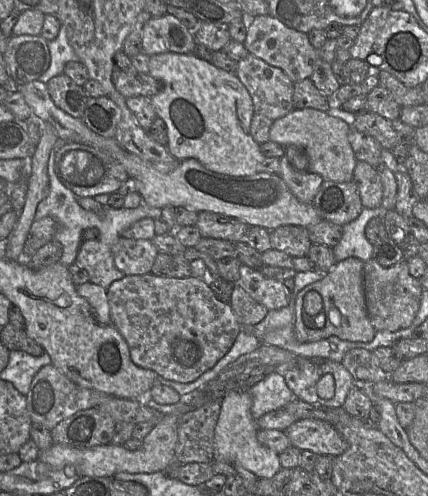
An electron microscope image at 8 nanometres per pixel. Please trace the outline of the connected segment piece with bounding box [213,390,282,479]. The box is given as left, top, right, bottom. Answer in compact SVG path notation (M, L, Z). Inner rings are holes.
M247 390L231 391L221 400L221 409L214 430L214 460L239 464L258 479L271 478L282 467L279 454L263 446L257 439L258 427L251 414L252 396Z

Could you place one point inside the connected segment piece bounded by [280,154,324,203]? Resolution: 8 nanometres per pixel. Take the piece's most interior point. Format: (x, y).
(304, 185)

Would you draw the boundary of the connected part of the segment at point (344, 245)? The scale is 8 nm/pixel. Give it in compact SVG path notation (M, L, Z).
M382 206L379 208L363 208L360 215L350 223L343 226L343 235L339 243L332 248L336 262L340 262L349 257L355 257L362 262L372 258L373 245L365 235L365 227L368 221L374 217L384 216L385 211Z

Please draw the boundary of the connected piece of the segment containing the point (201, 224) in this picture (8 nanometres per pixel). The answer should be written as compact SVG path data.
M199 212L195 224L202 238L215 238L232 243L245 242L249 225L213 212Z

